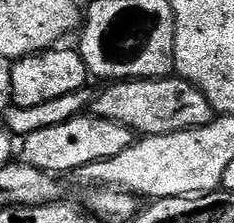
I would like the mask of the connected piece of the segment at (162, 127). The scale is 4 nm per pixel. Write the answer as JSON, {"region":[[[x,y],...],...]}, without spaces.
{"region":[[[178,76],[170,78],[142,78],[132,82],[112,82],[106,87],[108,90],[99,90],[89,110],[92,115],[101,120],[109,120],[129,128],[139,136],[165,136],[173,132],[185,132],[193,128],[205,128],[217,117],[215,109],[209,104],[206,96],[191,82]]]}

